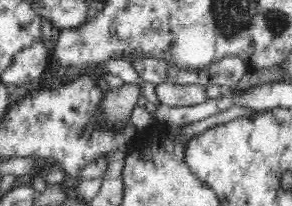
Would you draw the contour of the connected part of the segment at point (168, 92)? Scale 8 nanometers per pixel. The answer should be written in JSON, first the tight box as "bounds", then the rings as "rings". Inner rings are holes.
{"bounds":[155,83,206,106],"rings":[[[161,83],[155,87],[159,103],[171,106],[196,106],[206,102],[206,88],[199,84]]]}

